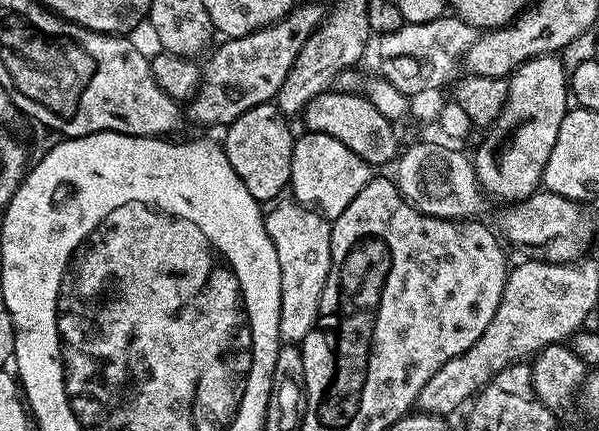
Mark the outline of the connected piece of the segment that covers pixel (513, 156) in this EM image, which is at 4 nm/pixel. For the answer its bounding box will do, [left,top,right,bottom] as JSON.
[472,54,568,204]

